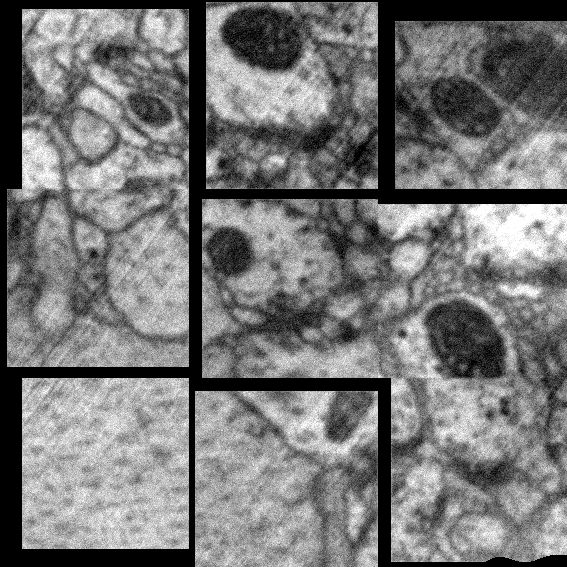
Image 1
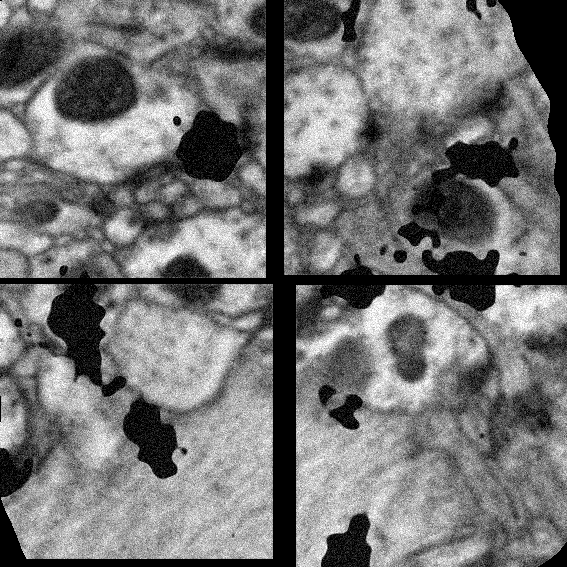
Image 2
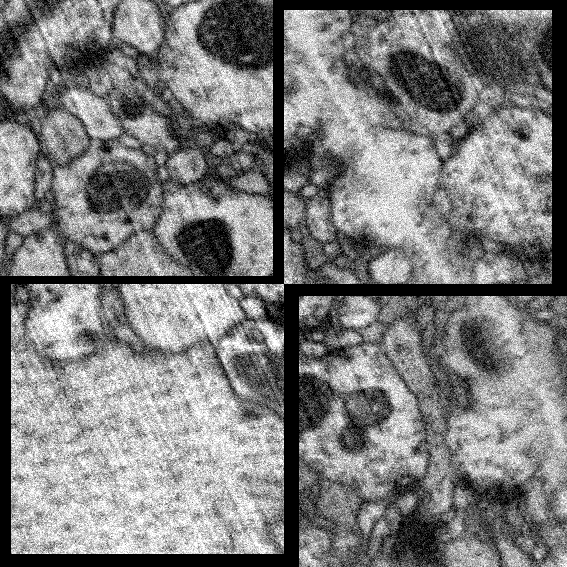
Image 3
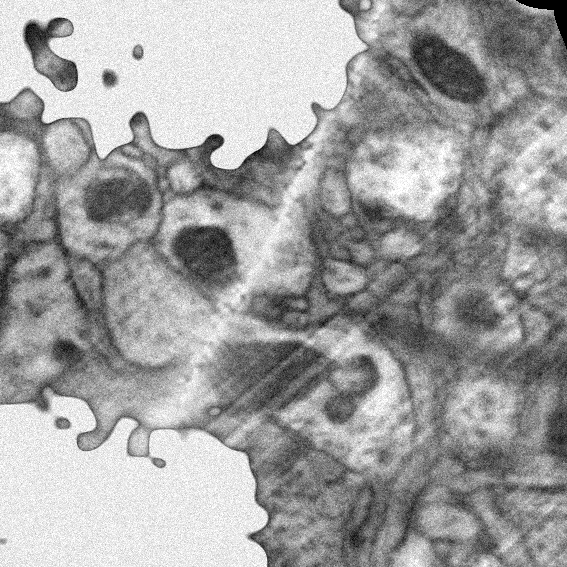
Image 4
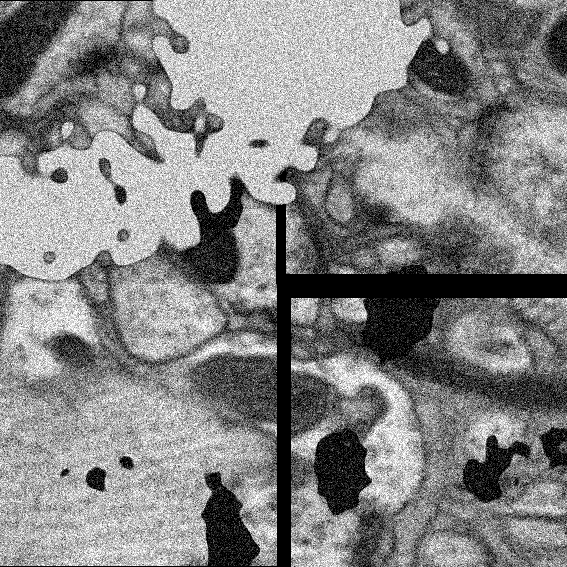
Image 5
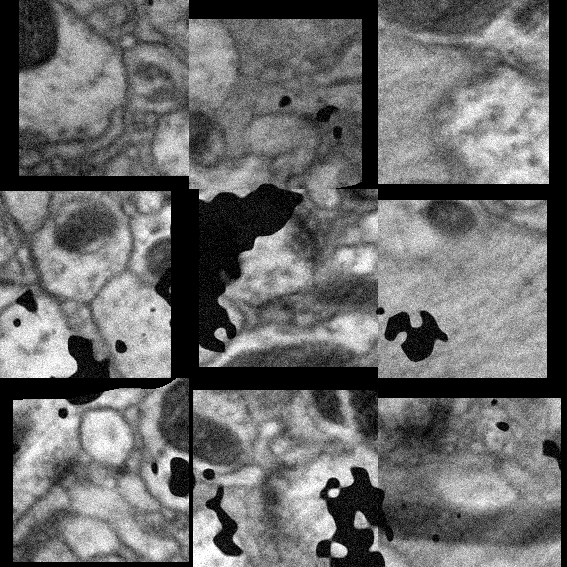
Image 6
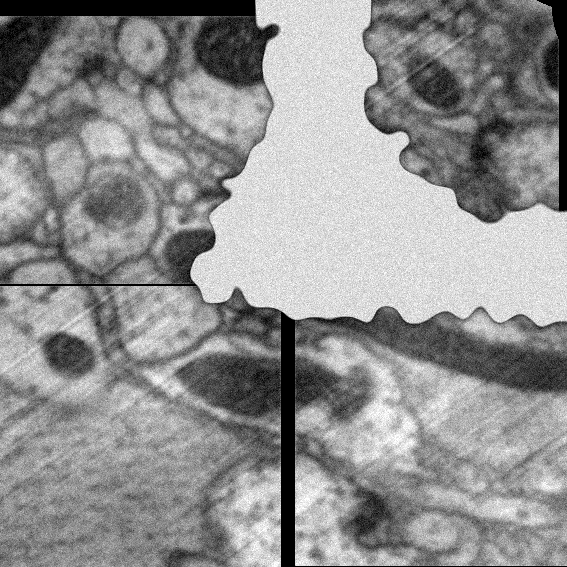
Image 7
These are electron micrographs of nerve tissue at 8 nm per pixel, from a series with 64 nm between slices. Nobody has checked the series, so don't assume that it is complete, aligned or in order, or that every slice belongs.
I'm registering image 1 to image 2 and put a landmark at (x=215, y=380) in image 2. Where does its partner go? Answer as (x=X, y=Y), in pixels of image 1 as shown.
(x=183, y=326)

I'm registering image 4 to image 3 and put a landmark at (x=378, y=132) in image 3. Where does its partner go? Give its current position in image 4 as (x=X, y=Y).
(x=408, y=120)

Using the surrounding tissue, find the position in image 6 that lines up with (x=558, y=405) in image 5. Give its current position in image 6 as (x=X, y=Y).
(x=554, y=534)

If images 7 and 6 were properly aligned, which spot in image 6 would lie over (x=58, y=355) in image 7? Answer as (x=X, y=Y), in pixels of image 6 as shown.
(x=440, y=222)

